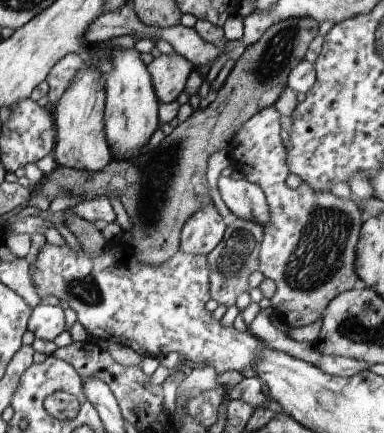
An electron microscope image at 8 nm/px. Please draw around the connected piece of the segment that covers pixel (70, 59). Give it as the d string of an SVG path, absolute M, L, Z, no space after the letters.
M67 54L65 58L61 58L53 70L49 72L46 84L49 86L49 105L52 109L54 104L59 102L59 98L65 94L65 90L69 90L69 84L73 82L75 74L79 74L79 70L85 66L85 62L81 56L77 54Z

